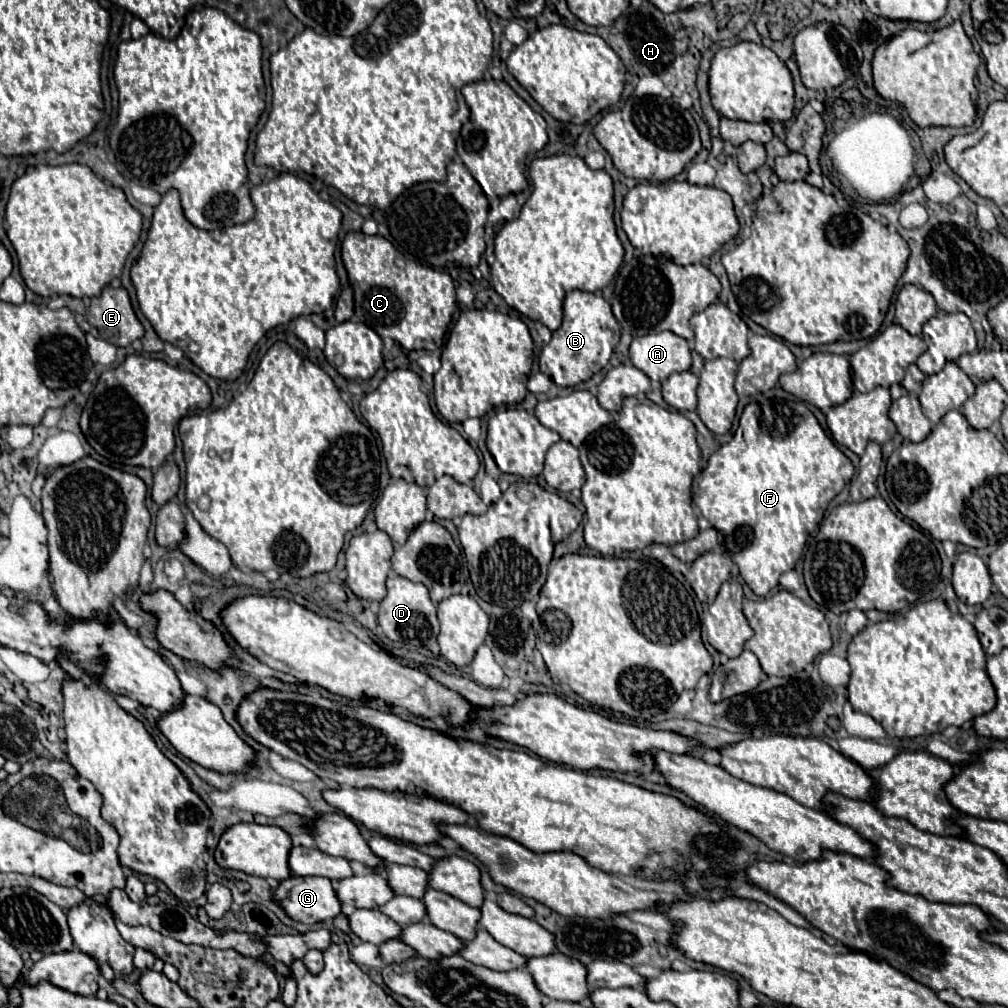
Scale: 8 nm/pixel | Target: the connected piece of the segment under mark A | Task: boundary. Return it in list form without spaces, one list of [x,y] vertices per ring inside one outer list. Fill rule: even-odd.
[[[673,332],[637,336],[629,348],[631,362],[651,380],[663,382],[673,372],[691,368],[691,350],[685,338]]]

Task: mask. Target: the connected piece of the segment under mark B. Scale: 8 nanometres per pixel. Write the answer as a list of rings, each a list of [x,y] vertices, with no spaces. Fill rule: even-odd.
[[[571,290],[563,303],[563,324],[553,332],[551,342],[539,355],[539,369],[551,376],[559,386],[575,386],[597,374],[611,358],[619,342],[619,324],[611,312],[611,304],[597,294]]]

